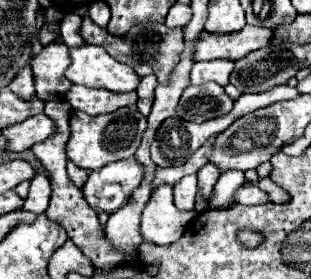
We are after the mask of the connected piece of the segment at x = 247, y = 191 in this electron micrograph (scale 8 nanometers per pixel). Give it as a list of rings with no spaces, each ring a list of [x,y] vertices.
[[[244,184],[238,188],[234,202],[238,204],[246,204],[246,206],[254,206],[254,204],[268,204],[270,198],[264,190],[260,190],[256,184]]]

